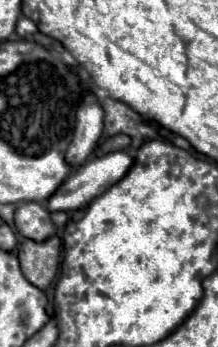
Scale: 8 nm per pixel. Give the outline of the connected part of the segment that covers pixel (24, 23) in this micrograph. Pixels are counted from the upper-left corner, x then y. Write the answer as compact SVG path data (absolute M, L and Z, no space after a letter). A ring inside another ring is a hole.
M21 16L19 22L17 22L17 34L19 34L21 38L25 38L25 40L31 40L35 32L37 32L37 24L35 24L33 20Z

